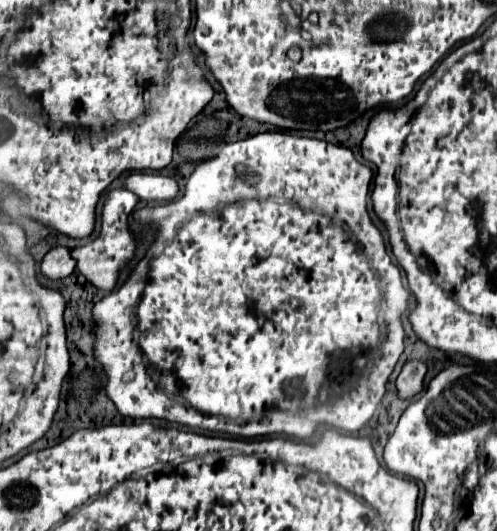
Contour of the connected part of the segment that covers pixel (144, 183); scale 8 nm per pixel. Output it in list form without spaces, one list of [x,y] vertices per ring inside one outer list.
[[[134,172],[124,180],[124,188],[144,202],[168,202],[174,198],[174,180],[162,174]]]

